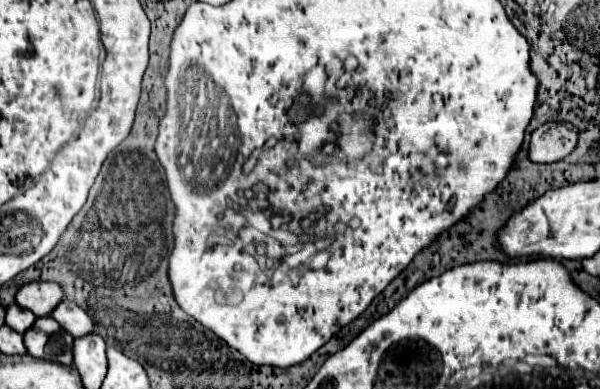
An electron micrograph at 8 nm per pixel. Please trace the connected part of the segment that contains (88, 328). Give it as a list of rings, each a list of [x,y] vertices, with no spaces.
[[[73,301],[61,303],[61,307],[57,307],[57,311],[53,311],[51,317],[57,319],[61,327],[67,327],[67,331],[71,331],[73,337],[85,337],[85,335],[95,333],[95,325],[91,317],[87,315],[87,311],[75,305]]]

